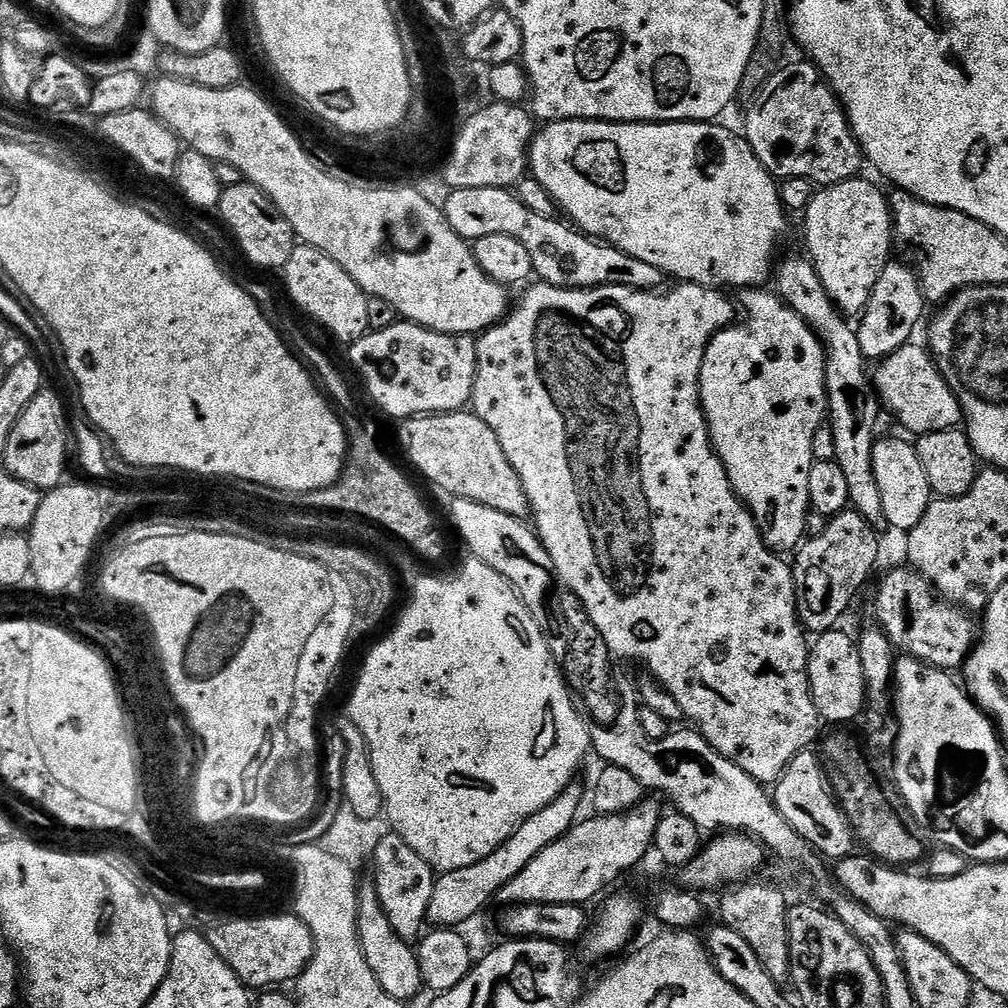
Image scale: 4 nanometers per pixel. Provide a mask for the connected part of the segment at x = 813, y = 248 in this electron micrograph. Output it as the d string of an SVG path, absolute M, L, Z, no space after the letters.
M865 178L843 180L840 184L821 187L816 197L810 202L808 211L803 213L804 236L808 239L808 252L816 272L822 278L830 298L845 314L863 313L871 300L872 291L883 276L883 270L893 259L894 225L892 222L892 206L889 197L876 184Z

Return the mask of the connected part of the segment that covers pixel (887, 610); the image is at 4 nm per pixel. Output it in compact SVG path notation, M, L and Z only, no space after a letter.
M898 568L880 582L874 600L876 621L893 645L905 655L944 671L963 667L975 649L978 628L963 607L937 596L933 585L915 569Z

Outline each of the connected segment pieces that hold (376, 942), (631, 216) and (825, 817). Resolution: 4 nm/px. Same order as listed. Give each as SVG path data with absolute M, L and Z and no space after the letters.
M372 886L360 889L360 945L364 948L366 966L374 970L374 978L378 978L382 990L386 990L390 998L411 1002L419 992L425 991L417 949L409 941L398 938Z
M557 120L549 123L548 128L533 139L530 149L530 172L534 179L552 195L557 209L579 231L612 247L630 254L630 258L638 258L638 262L646 262L664 273L665 277L690 284L701 284L707 288L729 290L747 290L767 285L774 276L772 259L776 256L776 239L787 230L784 221L786 209L780 200L780 189L777 177L767 172L762 162L754 154L743 135L735 136L728 128L719 128L716 122L665 122L662 124L612 124L608 120Z
M809 750L798 754L794 762L790 762L790 766L784 772L784 777L775 784L776 809L821 857L829 856L832 862L839 862L853 855L854 831L843 809L837 803L821 757L817 753L815 756L814 753L815 751Z

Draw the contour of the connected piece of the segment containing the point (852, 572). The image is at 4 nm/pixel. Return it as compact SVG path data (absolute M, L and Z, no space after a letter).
M845 510L831 517L824 532L813 535L800 545L795 553L792 573L796 579L796 608L800 612L800 622L812 634L831 632L848 612L848 607L856 600L856 595L864 588L864 583L872 576L876 563L880 560L880 536L877 529L861 512Z

